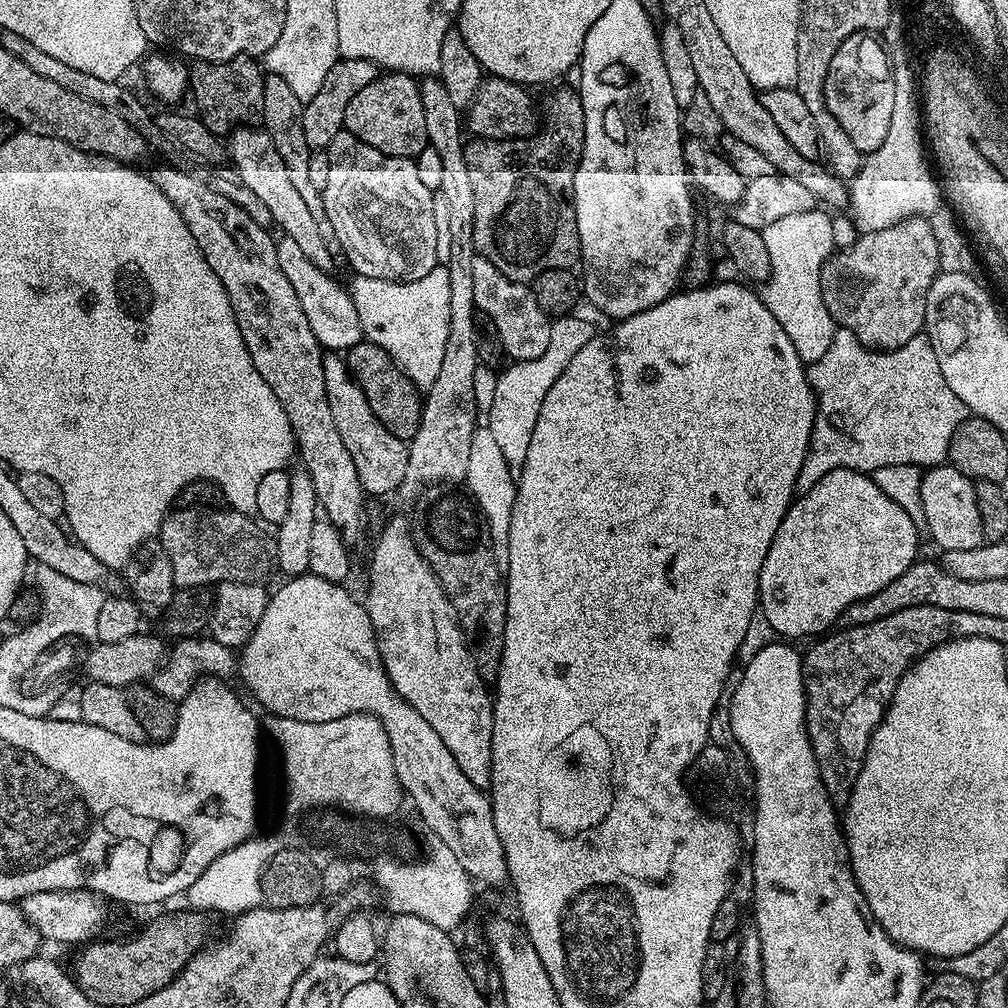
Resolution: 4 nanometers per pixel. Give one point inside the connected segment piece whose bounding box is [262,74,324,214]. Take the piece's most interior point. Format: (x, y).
(282, 109)

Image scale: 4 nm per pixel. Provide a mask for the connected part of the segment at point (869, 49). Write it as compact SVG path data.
M855 32L838 46L838 54L830 62L828 81L824 87L827 111L839 124L839 131L852 139L861 154L871 154L885 141L894 105L892 61L886 48L870 32Z

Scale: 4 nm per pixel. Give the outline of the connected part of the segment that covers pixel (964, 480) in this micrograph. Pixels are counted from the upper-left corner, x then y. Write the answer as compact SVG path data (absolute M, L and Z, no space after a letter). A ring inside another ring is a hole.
M934 466L923 473L920 482L920 508L928 522L928 532L940 550L969 550L985 543L986 529L980 517L977 481L951 466Z

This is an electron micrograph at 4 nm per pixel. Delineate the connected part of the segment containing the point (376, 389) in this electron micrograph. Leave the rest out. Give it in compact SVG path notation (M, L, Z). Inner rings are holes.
M366 338L347 349L346 359L353 376L364 387L364 393L368 396L378 422L382 422L382 426L386 426L386 430L390 430L390 434L394 434L399 440L412 441L414 434L418 434L420 419L424 414L421 389L392 361L390 354L382 350L382 346Z

